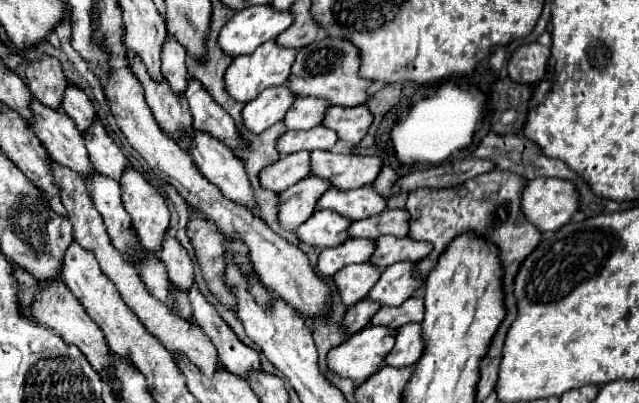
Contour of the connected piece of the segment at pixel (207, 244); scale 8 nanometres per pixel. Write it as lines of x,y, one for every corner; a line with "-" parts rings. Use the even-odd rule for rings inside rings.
195,209
187,225
187,235
191,239
191,245
195,247
195,255
199,259
203,277
211,293
217,295
225,305
235,309
235,299
227,291
223,281
223,267
225,267
225,247
221,247
225,241
223,235
217,233
217,229

